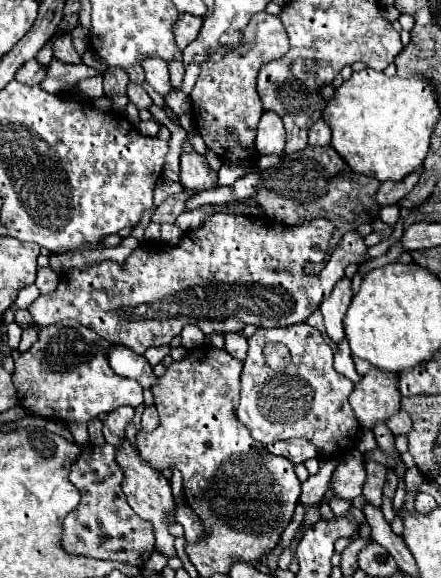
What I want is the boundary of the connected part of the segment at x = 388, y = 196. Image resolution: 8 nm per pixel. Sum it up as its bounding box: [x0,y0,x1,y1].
[377,168,421,206]

